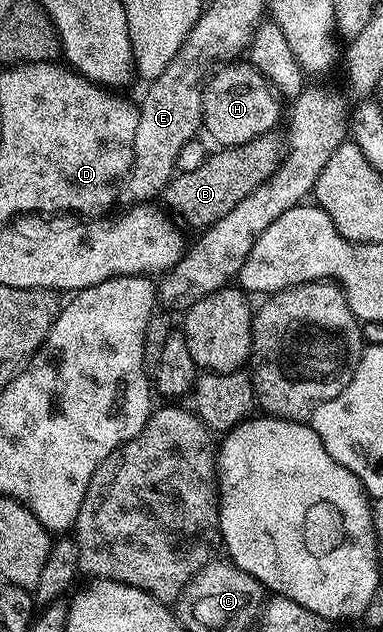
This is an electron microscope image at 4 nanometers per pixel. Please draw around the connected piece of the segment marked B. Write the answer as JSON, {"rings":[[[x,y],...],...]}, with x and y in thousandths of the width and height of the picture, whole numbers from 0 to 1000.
{"rings":[[[700,214],[637,229],[598,229],[561,241],[543,247],[535,259],[514,264],[514,271],[460,272],[420,307],[420,318],[483,354],[501,356],[509,366],[543,362],[567,353],[567,347],[598,340],[598,334],[608,334],[608,328],[619,328],[640,309],[708,282],[734,253],[734,223],[718,214]]]}

